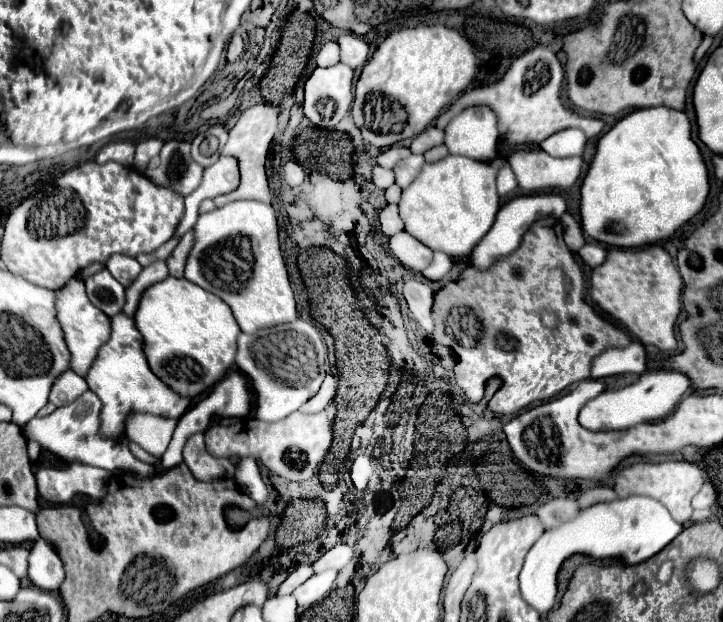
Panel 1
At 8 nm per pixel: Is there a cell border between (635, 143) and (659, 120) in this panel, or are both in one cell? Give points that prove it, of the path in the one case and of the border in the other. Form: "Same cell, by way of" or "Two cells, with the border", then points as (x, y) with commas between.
Same cell, by way of (646, 127)

